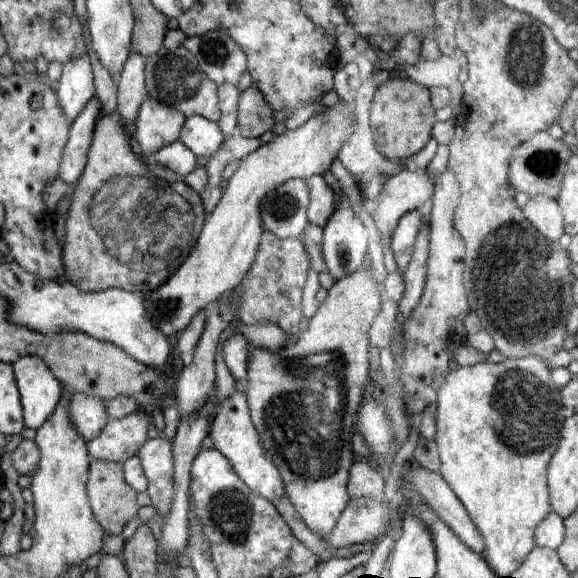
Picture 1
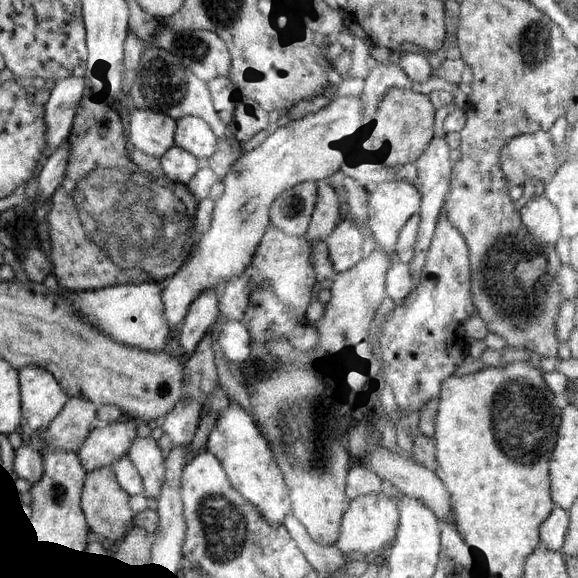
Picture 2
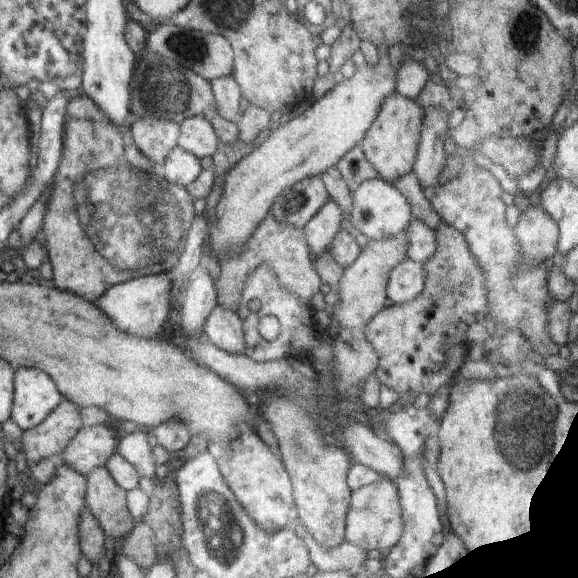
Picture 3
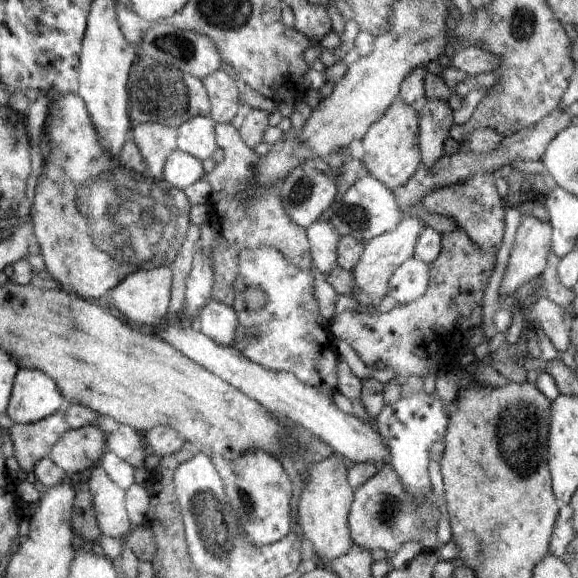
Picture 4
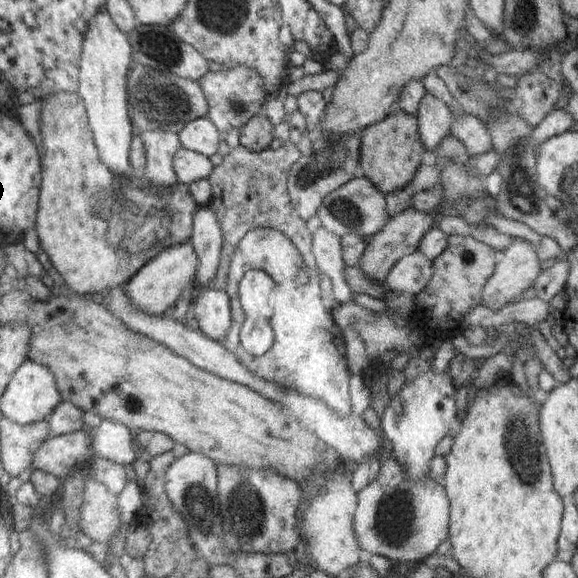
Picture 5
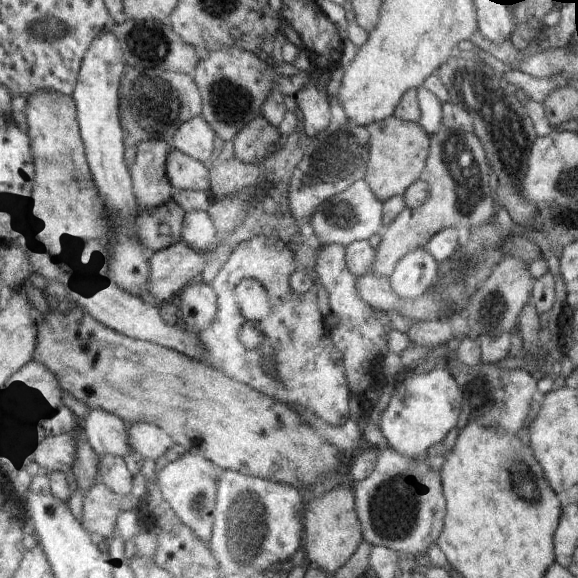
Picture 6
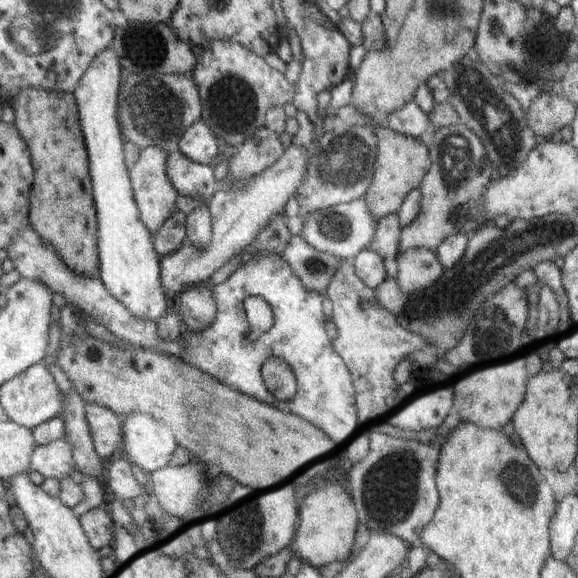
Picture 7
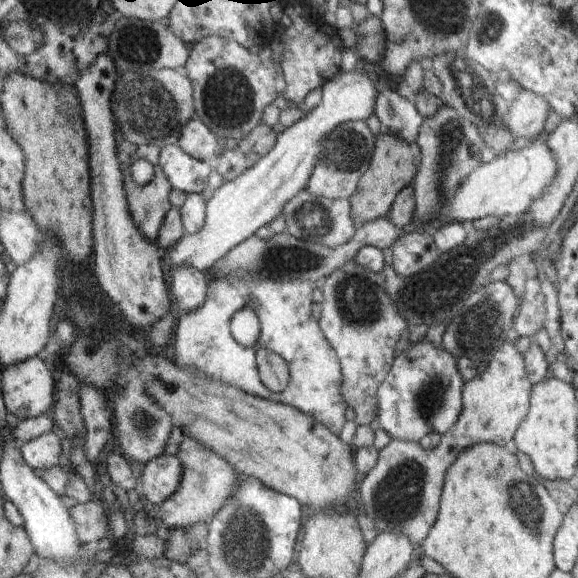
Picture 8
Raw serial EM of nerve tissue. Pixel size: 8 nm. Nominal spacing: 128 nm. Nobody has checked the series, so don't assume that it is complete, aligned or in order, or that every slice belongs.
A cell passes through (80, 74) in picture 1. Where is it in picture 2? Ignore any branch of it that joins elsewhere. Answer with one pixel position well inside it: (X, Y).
(68, 94)

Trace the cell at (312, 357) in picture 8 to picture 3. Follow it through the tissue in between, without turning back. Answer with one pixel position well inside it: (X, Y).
(263, 294)

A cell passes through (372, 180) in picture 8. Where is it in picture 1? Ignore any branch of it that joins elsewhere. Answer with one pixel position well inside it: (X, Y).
(401, 116)

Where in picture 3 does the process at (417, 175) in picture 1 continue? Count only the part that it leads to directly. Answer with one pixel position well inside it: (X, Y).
(380, 212)

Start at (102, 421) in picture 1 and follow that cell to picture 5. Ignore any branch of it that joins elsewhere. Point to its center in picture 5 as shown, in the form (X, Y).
(18, 447)

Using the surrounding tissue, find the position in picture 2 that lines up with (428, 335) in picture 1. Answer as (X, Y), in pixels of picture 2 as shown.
(427, 334)

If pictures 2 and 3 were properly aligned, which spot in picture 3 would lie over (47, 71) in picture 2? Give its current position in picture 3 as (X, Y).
(47, 68)

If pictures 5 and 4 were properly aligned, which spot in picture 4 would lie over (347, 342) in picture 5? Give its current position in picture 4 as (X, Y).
(342, 350)

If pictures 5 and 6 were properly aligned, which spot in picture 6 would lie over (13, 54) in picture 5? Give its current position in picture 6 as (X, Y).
(13, 59)

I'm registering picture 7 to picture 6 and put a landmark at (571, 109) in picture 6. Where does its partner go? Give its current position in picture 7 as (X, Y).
(575, 115)

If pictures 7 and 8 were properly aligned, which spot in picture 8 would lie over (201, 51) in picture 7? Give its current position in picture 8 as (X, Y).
(199, 48)

